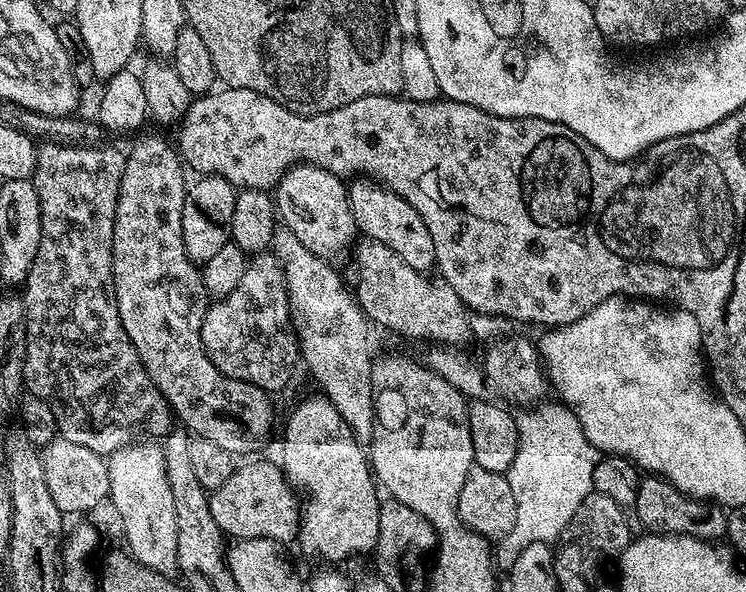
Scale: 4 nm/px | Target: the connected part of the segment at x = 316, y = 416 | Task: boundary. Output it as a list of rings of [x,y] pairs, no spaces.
[[[312,396],[289,414],[284,424],[284,449],[278,460],[288,484],[302,494],[298,545],[306,555],[329,560],[329,565],[336,566],[339,560],[373,551],[378,542],[378,514],[382,500],[380,496],[376,497],[378,486],[365,447],[356,440],[331,399]]]

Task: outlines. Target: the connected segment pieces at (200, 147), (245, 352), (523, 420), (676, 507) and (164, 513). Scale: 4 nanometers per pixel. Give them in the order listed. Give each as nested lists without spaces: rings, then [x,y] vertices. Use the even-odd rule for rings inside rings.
[[[224,86],[205,100],[193,99],[179,121],[180,133],[176,136],[175,147],[181,161],[192,167],[197,174],[219,176],[237,189],[272,190],[280,183],[285,172],[297,164],[310,164],[314,168],[324,168],[340,177],[340,108],[320,112],[317,116],[299,116],[289,108],[283,108],[270,97],[254,90]]]
[[[272,254],[253,255],[247,261],[242,278],[230,294],[221,300],[212,300],[200,323],[200,341],[210,362],[222,374],[258,386],[264,392],[275,394],[288,384],[292,367],[301,355],[297,334],[289,313],[288,286],[280,261]]]
[[[560,402],[555,403],[541,403],[521,411],[524,413],[517,415],[518,450],[515,452],[514,462],[505,473],[510,482],[510,490],[514,495],[515,504],[515,524],[512,527],[510,538],[518,542],[517,544],[539,543],[555,531],[563,533],[579,506],[583,504],[583,500],[594,490],[593,472],[594,466],[600,458],[599,449],[596,449],[586,438],[577,421],[577,416],[574,415],[571,408]],[[568,434],[576,436],[580,446],[578,443],[570,441],[566,437]]]
[[[655,474],[643,477],[636,491],[636,507],[634,515],[649,533],[665,536],[693,536],[709,542],[719,541],[727,530],[729,513],[721,505],[707,500],[697,500],[695,496],[687,496],[679,492],[669,480]]]
[[[154,446],[152,454],[146,452],[124,452],[121,448],[107,457],[109,475],[109,501],[122,524],[126,538],[125,547],[133,559],[164,575],[177,569],[178,516],[173,490],[165,469],[164,452]]]

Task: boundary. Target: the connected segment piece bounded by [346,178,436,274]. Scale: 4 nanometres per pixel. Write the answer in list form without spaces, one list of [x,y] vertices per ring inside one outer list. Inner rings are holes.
[[[368,178],[353,179],[346,188],[346,208],[350,213],[351,223],[355,224],[369,241],[376,241],[394,250],[408,266],[422,273],[431,273],[436,263],[434,238],[430,238],[430,230],[426,222],[414,210],[414,206],[402,199],[398,193],[385,188],[379,182]]]

